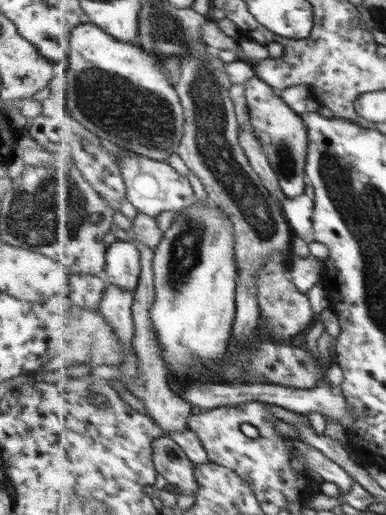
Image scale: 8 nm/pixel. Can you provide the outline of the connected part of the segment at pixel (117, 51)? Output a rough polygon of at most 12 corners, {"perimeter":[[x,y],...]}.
{"perimeter":[[85,19],[71,33],[68,75],[119,73],[165,97],[184,135],[184,106],[157,58]]}

